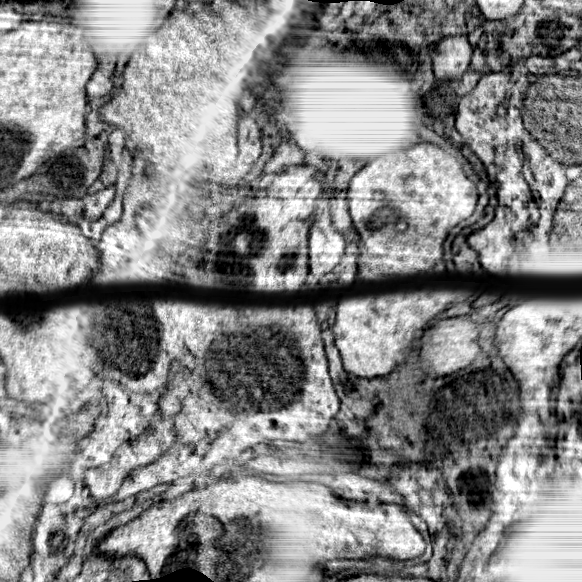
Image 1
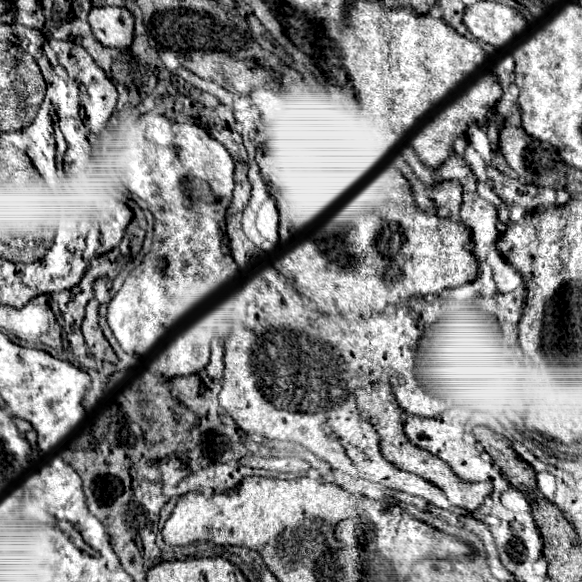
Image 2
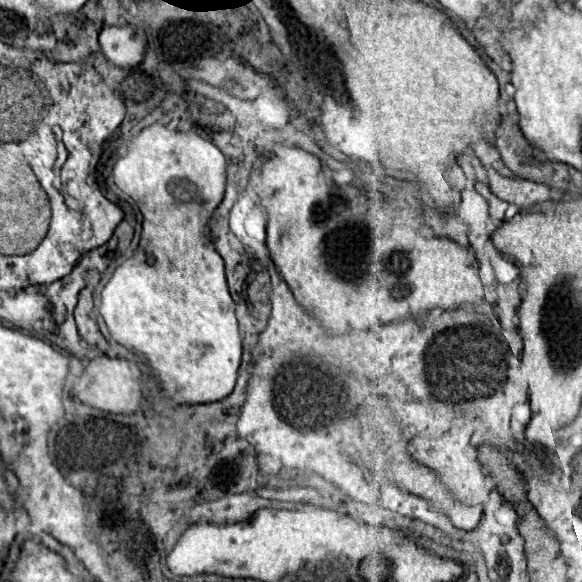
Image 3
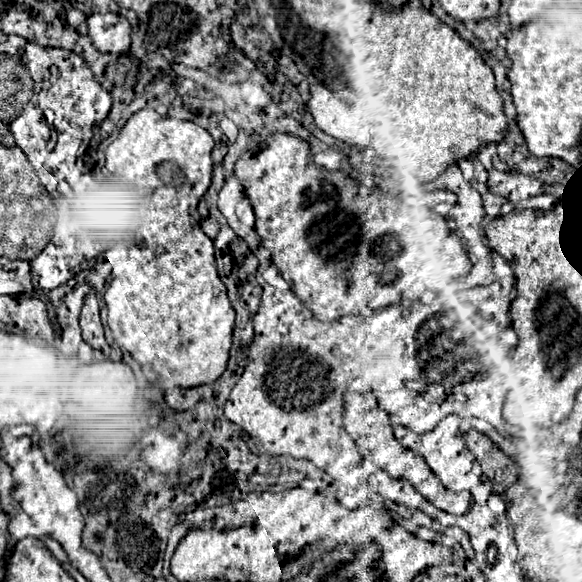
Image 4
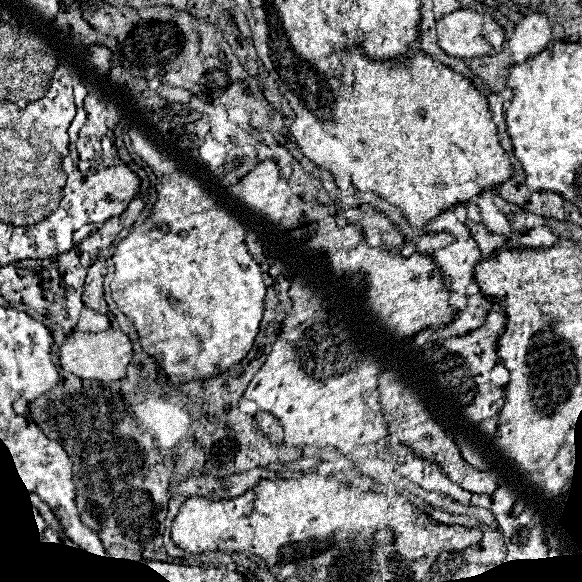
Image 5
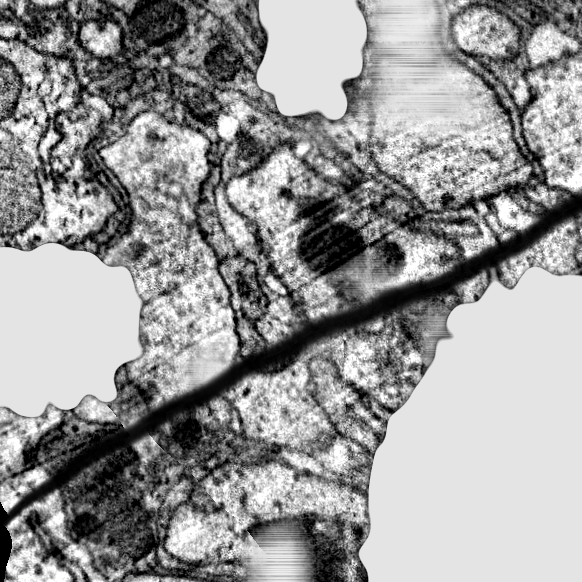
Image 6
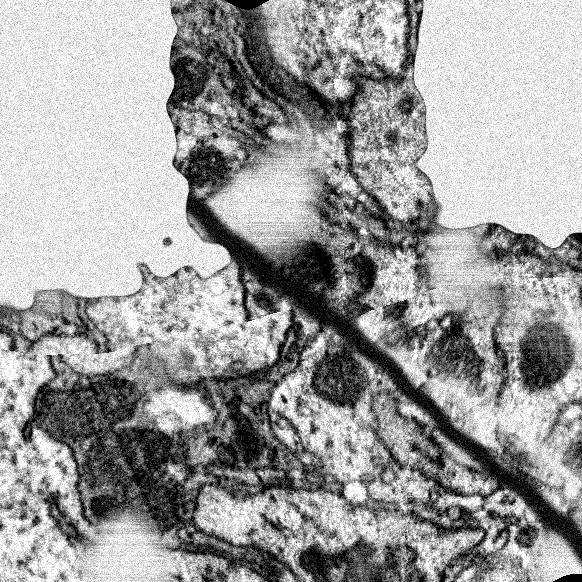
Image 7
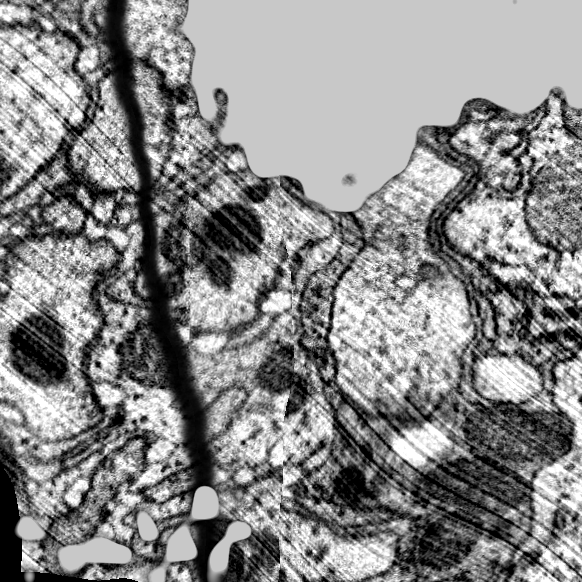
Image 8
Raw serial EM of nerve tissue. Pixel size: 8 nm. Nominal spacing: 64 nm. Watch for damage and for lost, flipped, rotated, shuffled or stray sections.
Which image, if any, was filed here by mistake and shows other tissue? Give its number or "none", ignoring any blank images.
none

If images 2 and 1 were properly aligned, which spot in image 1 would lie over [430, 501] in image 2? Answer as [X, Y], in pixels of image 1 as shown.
[133, 496]

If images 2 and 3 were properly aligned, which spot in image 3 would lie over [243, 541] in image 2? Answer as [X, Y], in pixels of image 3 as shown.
[258, 574]

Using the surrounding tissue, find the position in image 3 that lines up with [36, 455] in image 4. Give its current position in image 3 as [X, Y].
[32, 450]

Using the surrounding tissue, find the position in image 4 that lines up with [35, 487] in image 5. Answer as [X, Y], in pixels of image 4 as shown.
[35, 515]

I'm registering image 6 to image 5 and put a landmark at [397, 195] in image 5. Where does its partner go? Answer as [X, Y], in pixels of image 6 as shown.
[416, 177]

